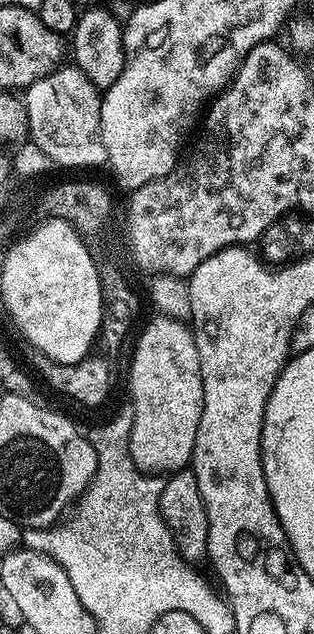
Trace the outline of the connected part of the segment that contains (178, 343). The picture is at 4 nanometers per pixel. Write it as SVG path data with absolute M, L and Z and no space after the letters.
M153 316L153 321L145 327L140 333L140 338L136 341L136 350L132 353L132 370L128 373L128 389L132 392L132 430L128 436L128 450L132 456L132 461L136 464L137 469L145 475L171 475L179 473L181 469L189 468L194 451L194 443L198 435L198 423L202 419L204 410L204 380L200 374L200 360L198 359L198 347L196 339L192 336L191 328L185 322L176 321L172 317Z

